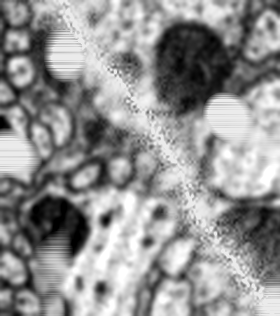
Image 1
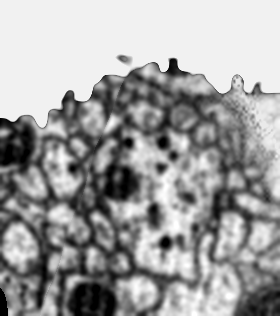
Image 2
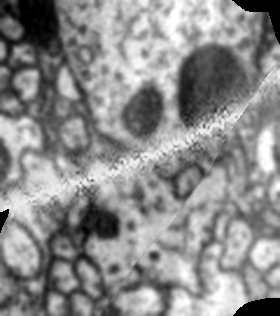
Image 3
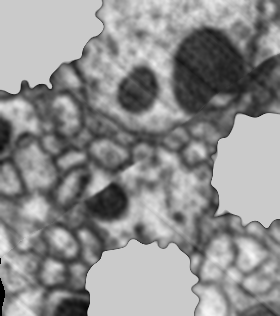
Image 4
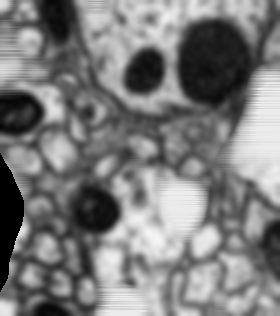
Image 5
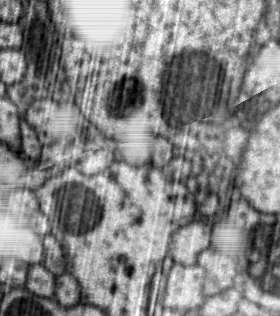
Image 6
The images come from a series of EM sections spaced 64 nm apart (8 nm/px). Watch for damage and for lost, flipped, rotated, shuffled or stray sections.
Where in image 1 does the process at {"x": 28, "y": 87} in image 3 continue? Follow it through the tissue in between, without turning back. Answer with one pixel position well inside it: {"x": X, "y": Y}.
{"x": 20, "y": 71}

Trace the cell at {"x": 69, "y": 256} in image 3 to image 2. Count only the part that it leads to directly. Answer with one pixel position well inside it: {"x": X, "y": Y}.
{"x": 57, "y": 237}

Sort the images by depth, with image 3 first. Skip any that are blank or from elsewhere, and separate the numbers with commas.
3, 2, 4, 5, 6, 1

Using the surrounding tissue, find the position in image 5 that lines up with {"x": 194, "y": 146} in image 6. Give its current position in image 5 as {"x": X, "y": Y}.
{"x": 180, "y": 134}

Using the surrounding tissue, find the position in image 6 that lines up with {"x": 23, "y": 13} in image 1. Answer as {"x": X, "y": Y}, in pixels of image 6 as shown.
{"x": 14, "y": 9}

